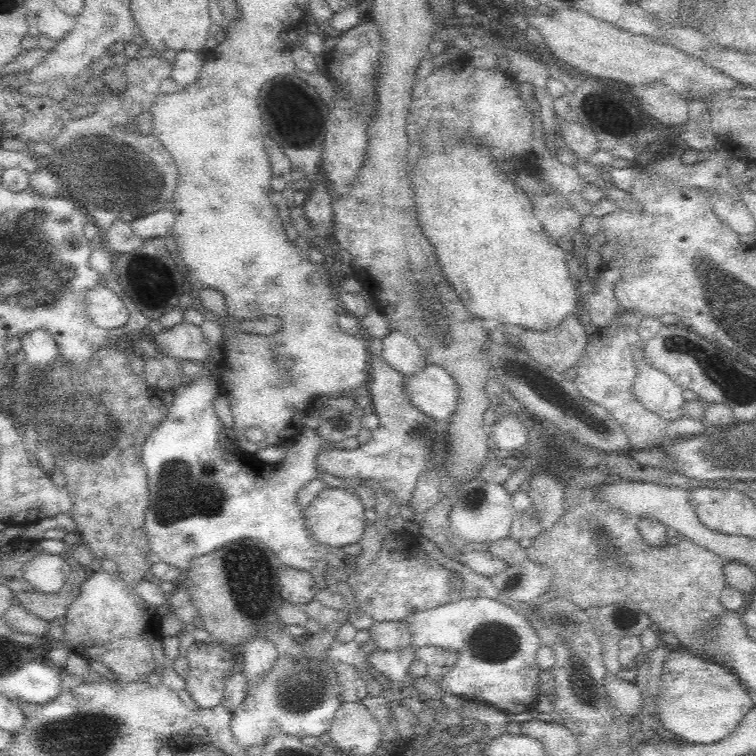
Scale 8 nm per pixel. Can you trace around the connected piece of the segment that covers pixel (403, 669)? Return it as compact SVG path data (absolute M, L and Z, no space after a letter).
M414 644L398 650L375 649L367 656L370 671L389 681L402 680L408 673L415 658L417 647Z

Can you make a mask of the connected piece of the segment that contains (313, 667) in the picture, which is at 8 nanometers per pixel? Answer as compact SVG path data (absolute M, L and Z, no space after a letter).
M282 645L274 668L261 681L252 683L246 689L244 700L233 713L231 732L244 749L263 747L276 735L318 737L330 729L334 714L343 703L340 694L333 663L310 660L302 653L290 658Z

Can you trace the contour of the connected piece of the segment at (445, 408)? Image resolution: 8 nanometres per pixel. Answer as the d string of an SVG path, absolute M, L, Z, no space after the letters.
M428 363L423 369L404 375L406 397L432 420L447 420L458 400L454 379L437 364Z

